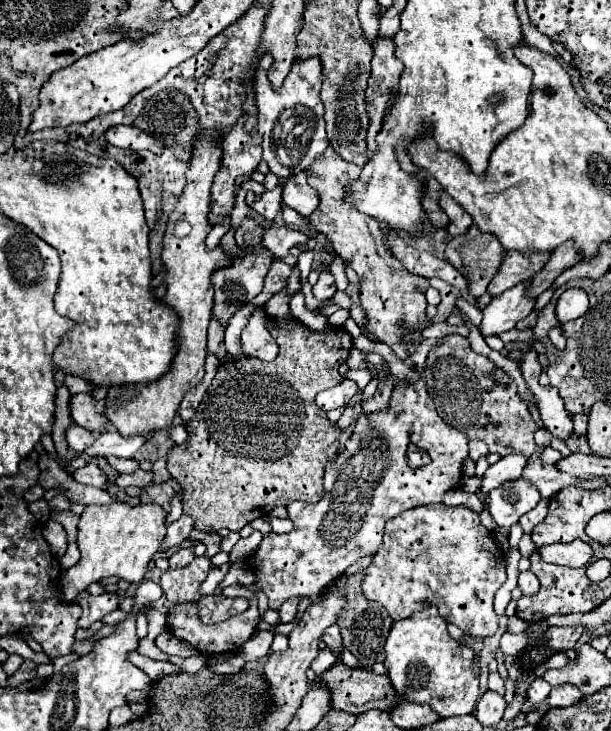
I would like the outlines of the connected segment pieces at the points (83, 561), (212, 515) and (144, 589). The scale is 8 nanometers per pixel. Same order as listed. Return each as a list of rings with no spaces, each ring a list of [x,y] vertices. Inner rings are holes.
[[[112,503],[112,505],[88,505],[80,515],[78,523],[78,547],[80,547],[80,561],[70,567],[62,581],[60,591],[66,603],[74,601],[78,593],[86,591],[90,583],[102,581],[106,577],[118,577],[128,583],[140,583],[148,571],[148,563],[152,561],[154,553],[160,549],[166,537],[164,525],[166,513],[160,505],[136,505],[130,507],[126,503]]]
[[[272,319],[268,321],[268,331],[272,333],[272,337],[276,339],[276,343],[280,345],[280,353],[274,361],[266,363],[266,361],[258,361],[258,359],[236,359],[236,361],[226,361],[218,367],[216,377],[212,379],[212,385],[208,387],[196,415],[186,423],[188,429],[188,439],[186,443],[174,447],[166,459],[168,459],[168,471],[172,475],[172,479],[178,481],[178,485],[182,487],[182,507],[184,513],[190,515],[196,523],[194,529],[196,531],[220,531],[220,529],[230,529],[230,531],[240,531],[244,525],[248,525],[250,521],[268,515],[276,505],[288,505],[290,501],[302,499],[302,501],[318,501],[324,495],[324,487],[322,487],[322,473],[326,471],[326,465],[330,461],[334,461],[334,457],[340,451],[340,437],[342,437],[342,429],[338,427],[338,423],[330,421],[326,411],[318,409],[318,405],[314,403],[314,397],[324,391],[330,389],[334,385],[338,385],[342,381],[338,367],[340,363],[344,363],[348,359],[348,353],[352,349],[352,337],[344,331],[344,329],[334,329],[328,327],[324,333],[316,333],[312,329],[308,329],[306,325],[300,325],[296,321],[282,321],[282,319]]]
[[[142,581],[138,591],[136,591],[136,605],[134,605],[134,611],[140,611],[146,603],[150,601],[156,601],[162,597],[162,589],[158,583],[154,581]]]

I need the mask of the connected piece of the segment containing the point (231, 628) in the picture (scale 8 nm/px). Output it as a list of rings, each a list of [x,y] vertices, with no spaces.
[[[232,585],[232,587],[226,587],[224,591],[222,591],[222,595],[236,595],[236,597],[244,597],[244,599],[248,599],[248,603],[250,603],[250,607],[244,611],[244,613],[240,613],[240,615],[234,615],[234,617],[230,617],[230,619],[226,619],[226,621],[222,621],[222,623],[212,623],[212,625],[204,625],[202,621],[200,621],[200,617],[198,617],[198,605],[194,605],[194,603],[180,603],[180,605],[176,605],[172,611],[178,611],[174,617],[170,617],[170,613],[168,613],[168,627],[170,627],[170,631],[178,637],[178,639],[182,639],[182,641],[186,641],[186,643],[190,643],[192,647],[196,647],[198,651],[202,651],[202,653],[224,653],[224,651],[238,651],[254,633],[256,633],[256,623],[258,623],[258,599],[256,599],[256,595],[250,591],[250,589],[246,589],[246,587],[242,587],[242,585]]]

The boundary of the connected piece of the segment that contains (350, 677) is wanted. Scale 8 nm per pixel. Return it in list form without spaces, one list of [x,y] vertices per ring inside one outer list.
[[[332,665],[330,671],[318,675],[314,679],[316,685],[324,685],[326,689],[330,689],[330,705],[332,709],[342,709],[348,713],[364,713],[368,709],[382,709],[382,711],[390,711],[394,705],[400,703],[400,699],[396,697],[396,691],[390,683],[390,679],[386,675],[374,675],[370,669],[348,669],[346,665]]]

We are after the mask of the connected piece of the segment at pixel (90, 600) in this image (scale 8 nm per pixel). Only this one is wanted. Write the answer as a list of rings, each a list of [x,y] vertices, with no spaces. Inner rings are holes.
[[[102,593],[98,597],[86,597],[80,599],[78,605],[82,607],[82,617],[80,617],[80,627],[88,629],[94,621],[104,619],[110,611],[114,611],[118,607],[118,597],[114,593]]]

